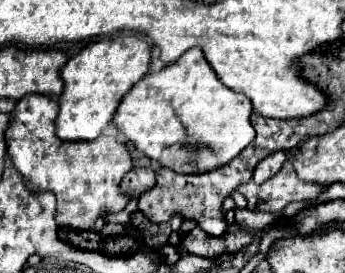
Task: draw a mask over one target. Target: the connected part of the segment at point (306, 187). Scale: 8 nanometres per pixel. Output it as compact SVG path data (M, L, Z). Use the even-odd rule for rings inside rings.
M290 160L284 162L282 170L264 184L246 182L238 186L238 192L248 200L250 210L264 210L270 214L280 214L292 202L312 202L316 200L324 188L316 186L316 182L302 182L294 174L294 166Z

